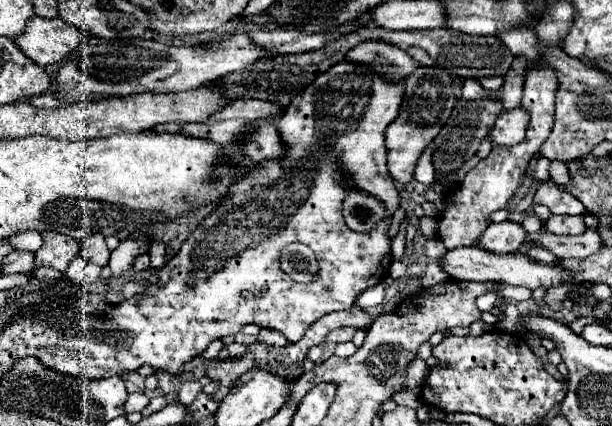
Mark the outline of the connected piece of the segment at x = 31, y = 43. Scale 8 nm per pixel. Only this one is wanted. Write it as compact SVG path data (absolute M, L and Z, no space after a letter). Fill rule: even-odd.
M40 18L28 20L24 34L16 36L16 44L24 54L38 66L48 66L64 60L74 52L84 40L84 32L60 18Z

